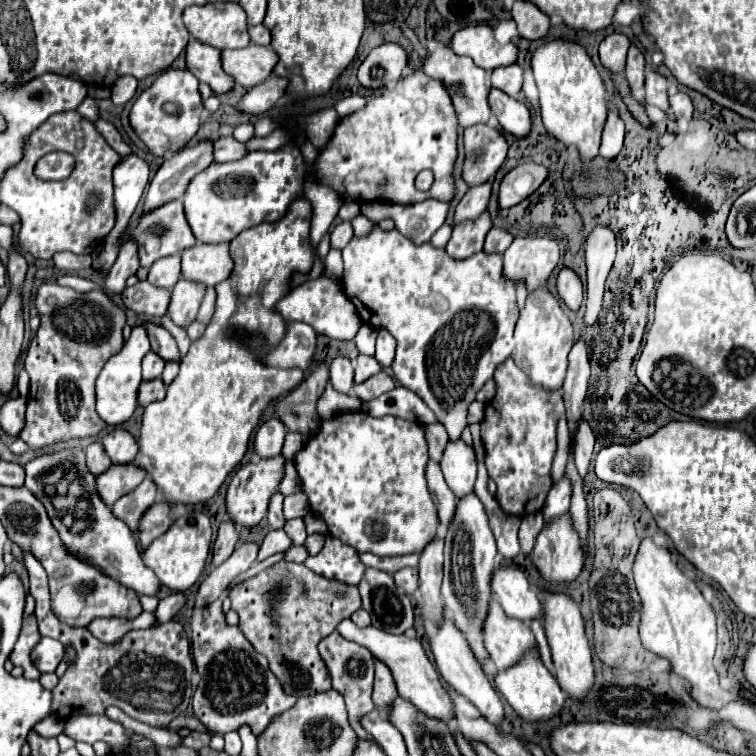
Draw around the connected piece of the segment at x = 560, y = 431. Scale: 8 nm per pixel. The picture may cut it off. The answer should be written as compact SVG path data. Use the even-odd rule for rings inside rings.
M562 417L557 424L557 450L552 463L552 479L554 482L563 477L569 456L569 429L565 417Z

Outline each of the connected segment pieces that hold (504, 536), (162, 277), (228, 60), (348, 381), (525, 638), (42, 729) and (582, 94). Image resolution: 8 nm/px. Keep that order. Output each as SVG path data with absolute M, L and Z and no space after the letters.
M477 459L477 479L476 479L476 496L480 498L480 502L484 504L484 510L488 514L490 520L490 528L494 532L496 544L498 544L498 554L502 558L512 558L520 552L518 546L518 528L520 528L520 518L516 516L508 516L506 512L502 512L502 508L496 504L494 496L486 490L486 480L489 480L488 472L484 460Z
M180 254L160 258L150 266L150 274L148 274L150 284L172 290L178 280L180 280Z
M248 44L240 50L222 50L224 72L244 88L252 88L266 80L272 74L276 60L272 48L258 44Z
M334 358L330 364L330 382L336 392L350 394L354 386L354 366L348 358Z
M492 602L488 620L484 622L486 648L498 670L518 664L524 652L536 648L534 634L522 620L512 620L504 614L500 604Z
M48 716L34 726L34 731L43 737L57 737L63 732L65 720Z
M554 40L544 44L532 54L534 80L540 92L542 122L550 136L564 146L574 146L582 162L590 162L598 156L600 134L608 118L608 104L602 78L588 58L586 50L566 40Z

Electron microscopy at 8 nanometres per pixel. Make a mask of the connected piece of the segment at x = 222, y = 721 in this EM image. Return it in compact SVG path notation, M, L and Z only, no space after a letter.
M216 600L204 608L194 608L190 620L192 632L192 656L200 674L200 684L194 692L194 714L214 734L226 734L248 724L258 736L272 716L292 708L296 698L284 694L280 682L268 672L268 660L260 656L246 640L238 626L230 626L222 612L222 600Z

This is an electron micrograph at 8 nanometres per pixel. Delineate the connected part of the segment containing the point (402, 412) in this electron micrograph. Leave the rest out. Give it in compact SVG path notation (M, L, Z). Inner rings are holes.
M402 386L378 396L372 402L366 402L362 406L362 412L378 418L378 416L396 416L396 418L404 418L404 420L414 420L418 424L436 424L436 416L432 414L432 410L422 402L422 398L418 398L416 394L412 394L410 390L404 390Z

